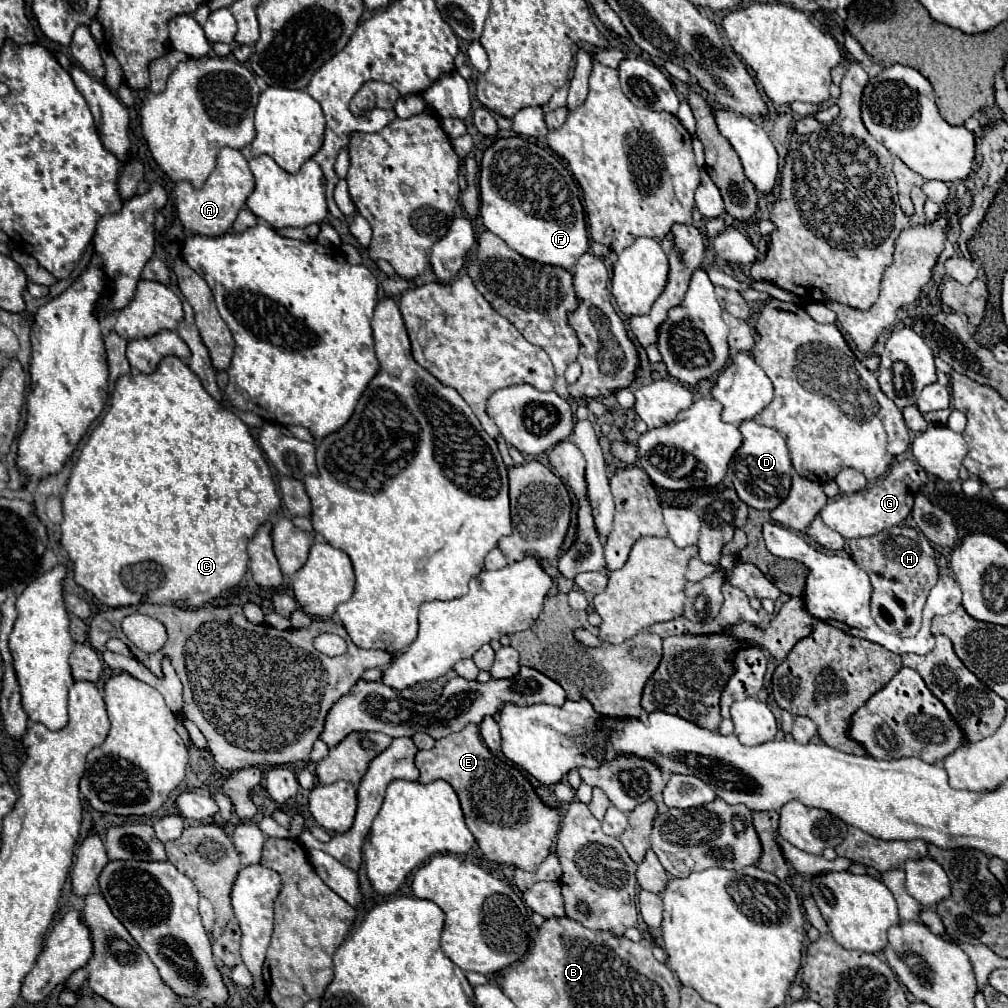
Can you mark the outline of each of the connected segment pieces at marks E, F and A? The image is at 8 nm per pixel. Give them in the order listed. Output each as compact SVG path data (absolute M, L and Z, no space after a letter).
M468 723L462 731L438 739L432 749L418 751L416 765L420 767L420 783L444 779L454 787L462 803L466 825L490 861L536 871L548 857L552 837L560 825L558 813L538 799L530 781L516 767L488 751L478 725Z
M518 135L496 139L484 151L482 167L480 167L480 217L486 229L498 235L502 241L506 241L508 247L540 263L572 269L576 265L576 259L584 251L588 251L584 209L580 203L580 189L574 177L562 165L562 161L556 159L552 151L540 145L532 145L530 141Z
M222 147L216 159L216 167L206 179L202 189L194 189L186 181L176 183L176 211L180 223L198 235L206 235L206 237L224 235L236 221L238 211L244 207L252 191L254 191L254 177L244 155L238 149Z

